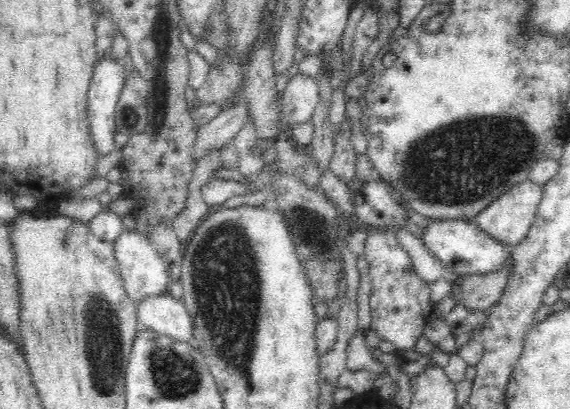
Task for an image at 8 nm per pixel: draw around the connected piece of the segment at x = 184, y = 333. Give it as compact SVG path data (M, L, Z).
M164 292L148 295L136 305L141 328L168 335L174 341L192 341L192 318L182 299L174 299L169 292Z

